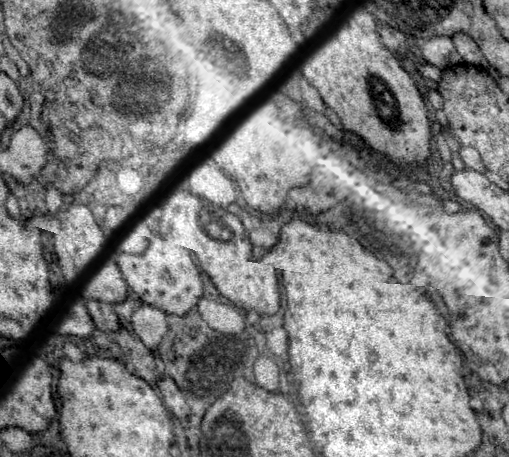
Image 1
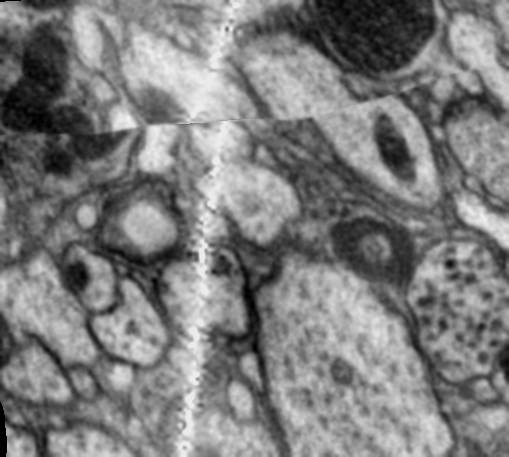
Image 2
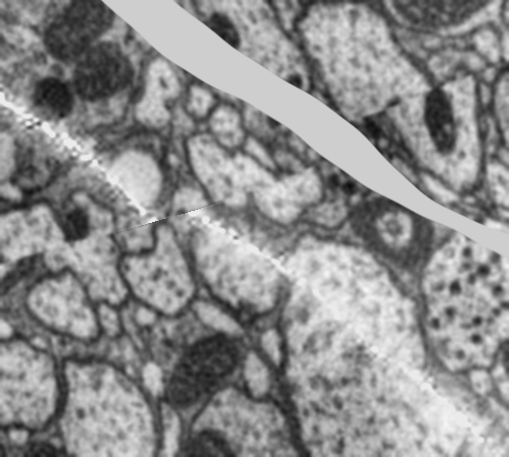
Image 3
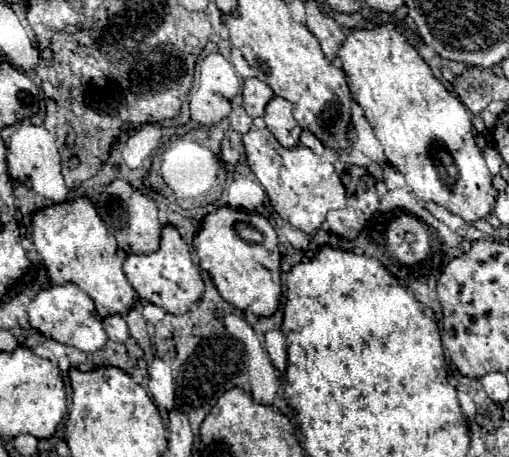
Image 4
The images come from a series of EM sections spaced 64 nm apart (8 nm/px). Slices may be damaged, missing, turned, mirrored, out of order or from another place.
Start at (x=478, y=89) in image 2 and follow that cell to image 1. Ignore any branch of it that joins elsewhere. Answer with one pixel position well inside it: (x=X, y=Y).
(x=469, y=51)

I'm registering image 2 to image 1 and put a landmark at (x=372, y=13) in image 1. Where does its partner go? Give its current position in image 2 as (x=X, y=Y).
(x=343, y=63)

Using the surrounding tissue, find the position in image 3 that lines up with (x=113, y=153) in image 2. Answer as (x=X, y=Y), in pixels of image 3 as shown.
(x=112, y=97)

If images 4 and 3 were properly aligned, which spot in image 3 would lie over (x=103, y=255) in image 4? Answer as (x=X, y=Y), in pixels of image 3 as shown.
(x=100, y=254)

